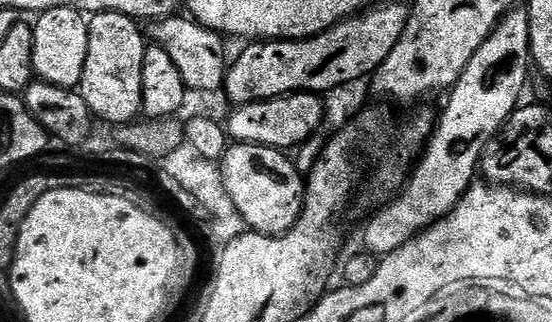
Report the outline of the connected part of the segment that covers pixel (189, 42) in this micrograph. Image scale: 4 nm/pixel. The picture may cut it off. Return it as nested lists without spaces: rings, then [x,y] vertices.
[[[172,16],[169,18],[160,18],[152,21],[151,34],[149,30],[149,38],[152,43],[161,48],[165,48],[166,54],[173,59],[173,64],[177,64],[177,68],[181,72],[181,80],[185,80],[188,91],[195,90],[223,90],[223,81],[227,79],[227,67],[229,65],[229,54],[227,58],[227,46],[224,35],[219,34],[216,30],[209,29],[208,26],[202,26],[190,16]]]

